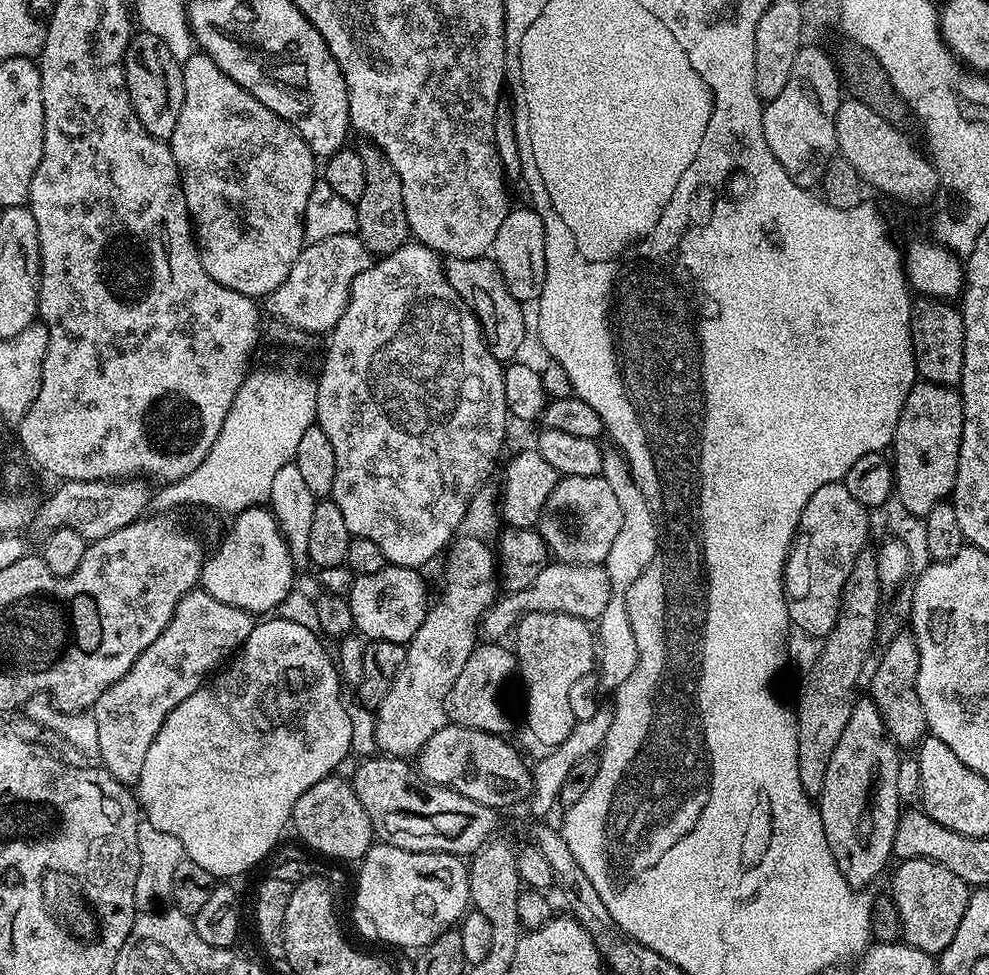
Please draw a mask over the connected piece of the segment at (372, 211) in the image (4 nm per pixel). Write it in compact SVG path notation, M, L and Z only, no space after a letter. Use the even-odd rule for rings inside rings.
M371 142L361 145L358 151L362 158L366 186L362 189L362 198L358 198L356 203L356 232L373 257L389 256L410 240L406 202L402 202L402 178L398 178L398 170L390 166L390 158L386 158L379 146Z

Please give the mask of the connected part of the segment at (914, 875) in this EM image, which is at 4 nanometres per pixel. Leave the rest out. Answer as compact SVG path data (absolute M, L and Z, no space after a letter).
M901 860L895 865L896 873L892 876L892 900L896 903L896 912L900 915L900 928L904 931L903 939L910 946L923 952L939 954L954 942L954 933L958 931L958 922L962 922L962 914L966 914L966 906L970 895L970 885L962 882L954 870L946 870L944 864L933 860Z

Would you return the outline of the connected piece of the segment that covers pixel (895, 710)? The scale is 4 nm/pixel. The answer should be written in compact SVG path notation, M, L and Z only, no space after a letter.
M911 631L900 632L878 656L878 666L873 684L870 687L871 703L882 714L882 720L888 730L888 735L901 750L915 749L924 737L929 735L926 722L926 710L922 710L922 698L918 698L916 683L918 682L918 646Z

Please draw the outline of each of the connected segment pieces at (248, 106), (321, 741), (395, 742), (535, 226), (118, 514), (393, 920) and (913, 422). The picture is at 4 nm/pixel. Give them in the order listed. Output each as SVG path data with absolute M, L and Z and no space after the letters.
M196 50L182 64L184 70L184 101L182 114L170 147L180 171L180 185L186 198L196 246L200 249L202 266L214 282L243 296L266 298L290 274L290 266L304 249L304 215L310 190L318 179L318 160L310 146L274 110L262 106L238 82L231 80L203 52Z
M272 618L261 619L264 620L261 624L260 621L253 623L252 633L250 638L246 638L244 647L227 667L215 673L211 682L194 690L190 698L178 702L178 706L170 710L166 722L162 722L162 730L158 730L154 742L150 742L150 750L146 750L146 762L142 765L138 785L138 804L142 809L143 819L158 826L158 830L178 838L178 842L182 842L185 857L198 862L198 866L210 870L210 874L217 878L240 876L243 872L250 871L259 860L266 859L271 854L272 847L279 842L284 827L286 829L289 827L294 802L298 802L298 798L302 798L302 794L306 794L306 790L310 790L314 782L322 782L322 778L333 775L339 769L336 767L347 758L348 751L352 748L352 716L348 713L343 698L340 697L342 677L338 671L337 661L333 657L331 660L327 650L324 649L325 641L311 627L308 629L306 625L299 624L296 620L268 619Z
M488 482L474 493L466 506L466 514L443 557L444 589L425 612L422 626L418 626L408 641L406 662L402 662L390 694L375 709L376 744L381 753L397 758L415 757L444 728L444 699L450 694L450 686L454 686L454 678L462 674L466 658L476 648L480 621L498 599L496 547L501 531L498 488Z
M513 207L506 218L502 218L502 227L490 249L490 259L498 266L506 282L506 290L510 290L516 300L536 302L539 301L542 286L546 282L546 226L535 207L527 207Z
M140 478L127 480L66 480L61 488L39 505L34 521L35 527L51 530L69 528L78 530L89 542L106 538L106 534L114 534L114 530L122 530L122 526L130 526L145 515L151 496L151 487Z
M376 842L358 868L354 922L368 940L419 950L459 925L469 911L468 864L454 854L415 852Z
M920 380L906 394L890 445L890 459L894 465L895 495L910 514L925 518L934 506L951 497L963 429L964 403L955 387Z

